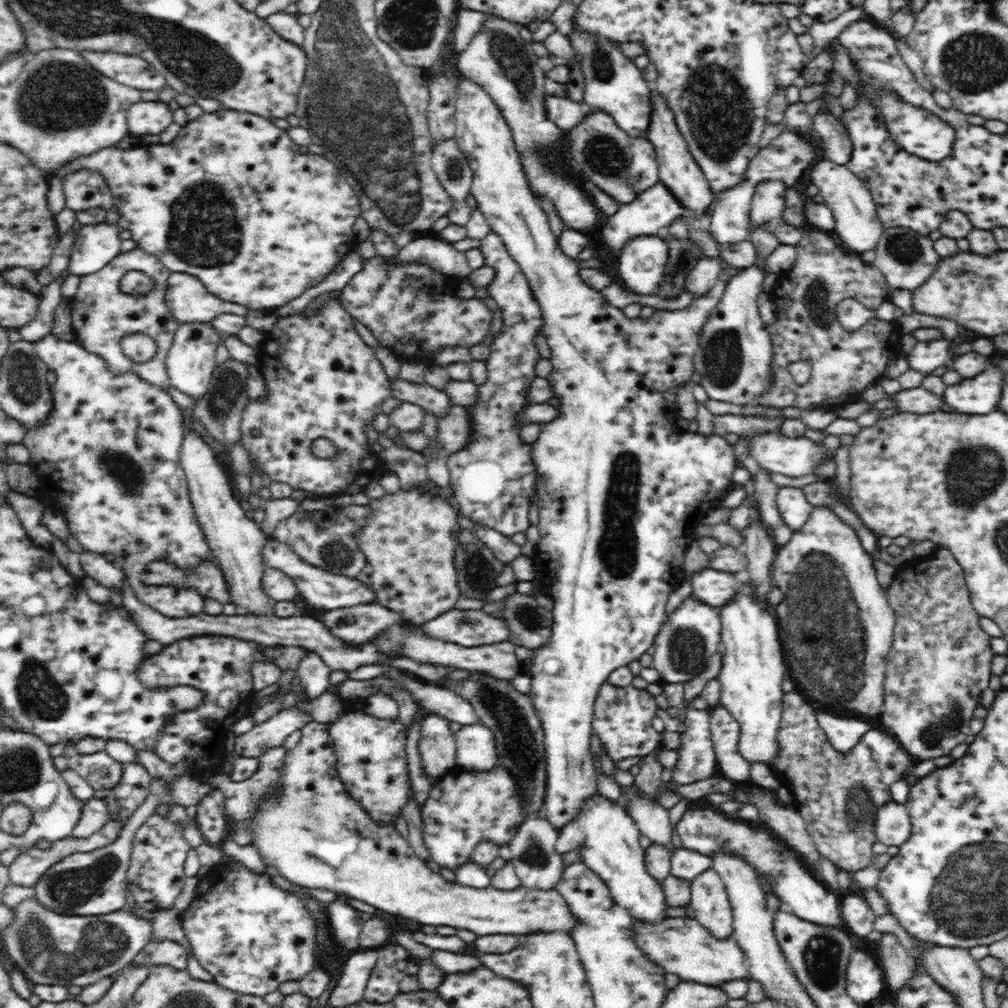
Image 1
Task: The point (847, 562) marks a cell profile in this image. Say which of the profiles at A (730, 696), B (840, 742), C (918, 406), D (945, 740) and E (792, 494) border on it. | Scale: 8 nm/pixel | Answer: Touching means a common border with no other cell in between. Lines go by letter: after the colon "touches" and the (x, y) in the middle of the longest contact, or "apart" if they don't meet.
A: touches (780, 641)
B: touches (858, 716)
C: apart
D: touches (888, 652)
E: touches (805, 521)

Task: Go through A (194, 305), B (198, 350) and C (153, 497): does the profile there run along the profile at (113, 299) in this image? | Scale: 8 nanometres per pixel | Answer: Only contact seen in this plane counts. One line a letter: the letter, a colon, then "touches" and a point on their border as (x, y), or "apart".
A: touches (165, 301)
B: touches (167, 353)
C: touches (120, 373)

